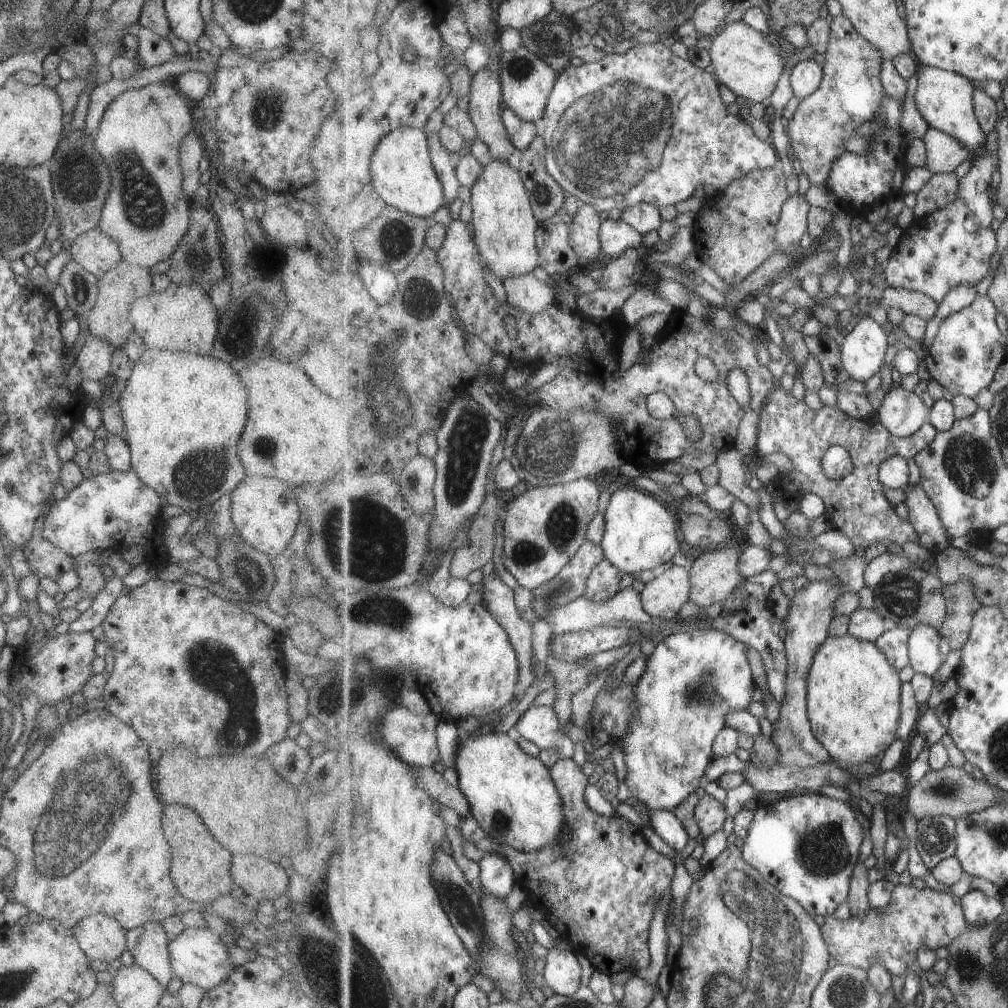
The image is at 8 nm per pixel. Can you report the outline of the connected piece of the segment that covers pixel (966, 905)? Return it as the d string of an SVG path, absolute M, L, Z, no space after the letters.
M983 890L967 891L962 897L962 905L968 923L977 928L989 926L1007 910L1001 897L991 898Z

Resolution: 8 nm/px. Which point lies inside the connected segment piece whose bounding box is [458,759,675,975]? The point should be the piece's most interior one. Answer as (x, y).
(599, 885)

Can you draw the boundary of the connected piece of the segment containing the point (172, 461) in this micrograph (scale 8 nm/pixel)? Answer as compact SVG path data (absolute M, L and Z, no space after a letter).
M145 348L145 352L139 356L139 360L131 368L131 374L125 382L123 391L119 394L118 404L124 424L122 437L130 450L131 471L141 480L141 484L155 490L160 501L171 504L171 506L179 506L185 513L189 510L199 510L201 506L208 506L225 494L230 494L231 490L237 486L237 482L241 482L246 474L243 465L239 464L239 460L237 460L235 444L237 444L237 438L245 424L247 394L245 394L245 386L239 382L237 374L225 362L217 362L209 356L193 356L189 352L169 352L169 350Z

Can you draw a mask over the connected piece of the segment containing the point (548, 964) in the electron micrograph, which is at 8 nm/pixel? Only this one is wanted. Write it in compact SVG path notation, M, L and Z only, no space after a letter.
M553 947L546 956L543 976L557 995L571 996L583 985L582 970L576 952Z

